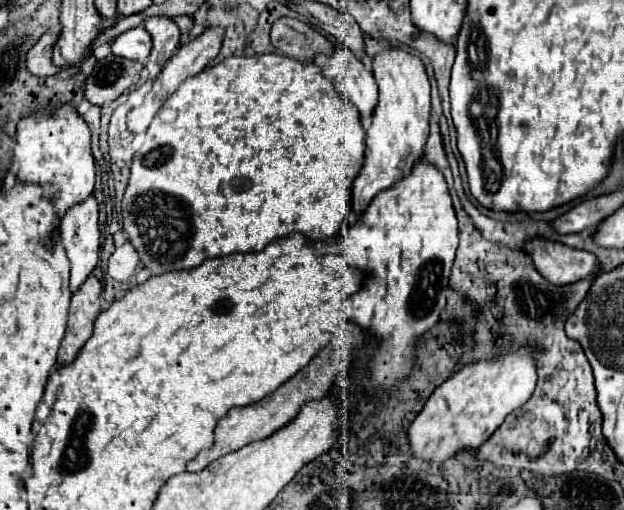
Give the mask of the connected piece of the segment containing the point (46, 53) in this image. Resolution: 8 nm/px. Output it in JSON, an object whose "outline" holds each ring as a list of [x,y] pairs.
{"outline":[[[51,28],[47,34],[41,36],[41,40],[29,50],[27,54],[27,68],[31,74],[35,76],[53,76],[53,74],[61,74],[63,68],[55,66],[51,62],[51,54],[53,54],[53,46],[59,38],[59,28]]]}

